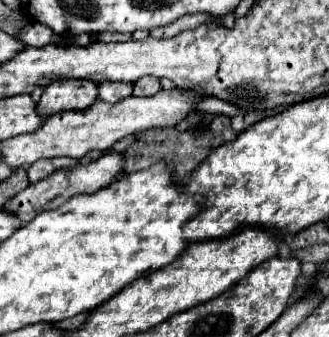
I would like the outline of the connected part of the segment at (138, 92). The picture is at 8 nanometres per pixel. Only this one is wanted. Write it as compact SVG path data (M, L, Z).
M143 76L135 82L135 96L145 96L145 94L157 94L161 90L161 80L155 76Z

